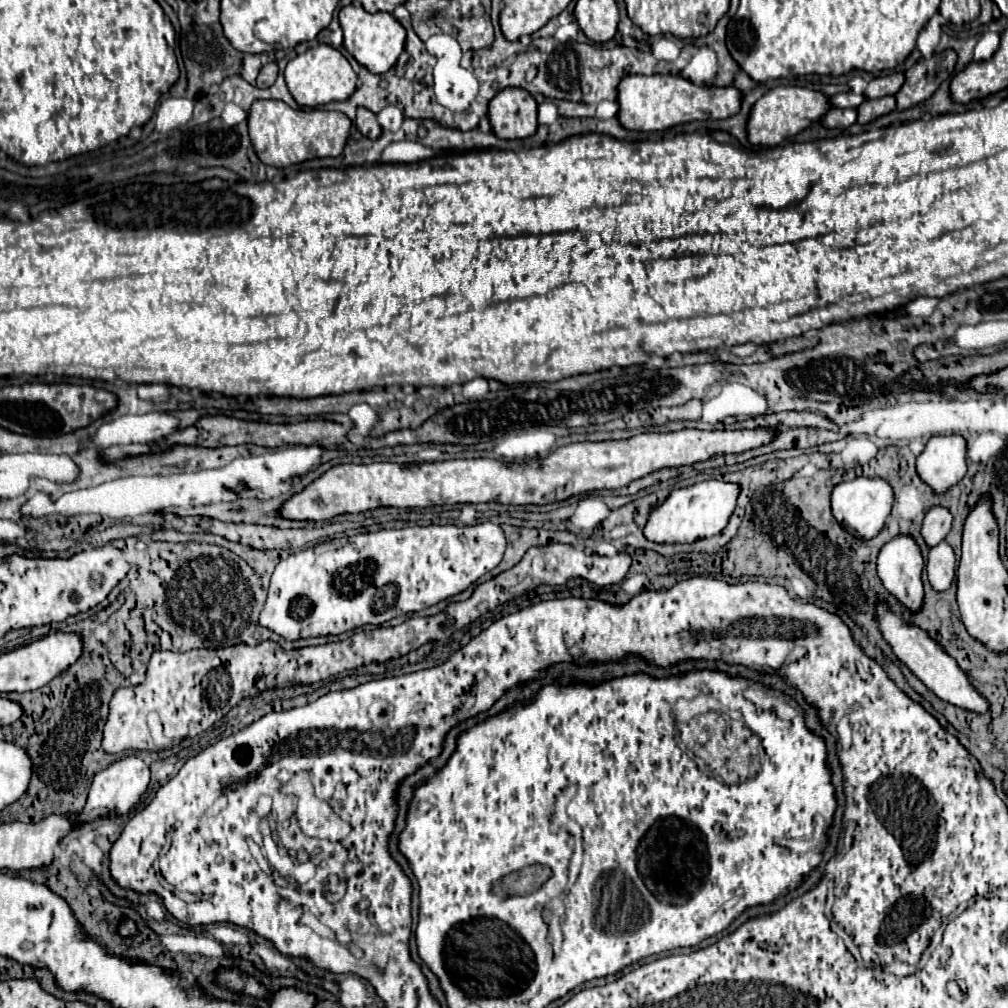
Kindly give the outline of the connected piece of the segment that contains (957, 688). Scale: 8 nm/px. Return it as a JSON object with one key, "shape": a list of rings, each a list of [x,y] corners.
{"shape":[[[878,605],[878,625],[882,629],[884,639],[890,643],[894,655],[930,689],[934,691],[936,697],[940,697],[946,703],[964,707],[968,711],[976,711],[976,713],[984,713],[988,709],[986,699],[970,685],[966,673],[962,673],[962,669],[958,667],[958,663],[944,653],[944,649],[930,639],[922,629],[918,627],[910,627],[906,625],[904,619],[900,619],[898,615],[894,615],[888,605]]]}

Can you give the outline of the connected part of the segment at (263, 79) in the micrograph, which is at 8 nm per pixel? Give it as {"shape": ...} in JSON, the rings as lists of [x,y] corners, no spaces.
{"shape":[[[266,63],[262,69],[260,69],[260,75],[256,79],[256,85],[260,89],[268,89],[272,87],[272,83],[276,81],[276,75],[278,75],[278,65],[276,63]]]}

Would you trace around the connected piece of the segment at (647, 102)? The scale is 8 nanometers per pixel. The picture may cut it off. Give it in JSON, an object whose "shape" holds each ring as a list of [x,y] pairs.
{"shape":[[[628,75],[618,85],[618,119],[626,129],[662,131],[680,123],[728,119],[740,111],[742,97],[736,87],[694,85],[678,75]]]}

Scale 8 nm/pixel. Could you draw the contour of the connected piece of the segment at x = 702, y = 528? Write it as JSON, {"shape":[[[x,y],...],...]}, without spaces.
{"shape":[[[702,481],[684,489],[674,489],[660,505],[656,505],[644,525],[644,537],[654,543],[694,543],[698,539],[718,535],[734,513],[738,485],[726,481]]]}

